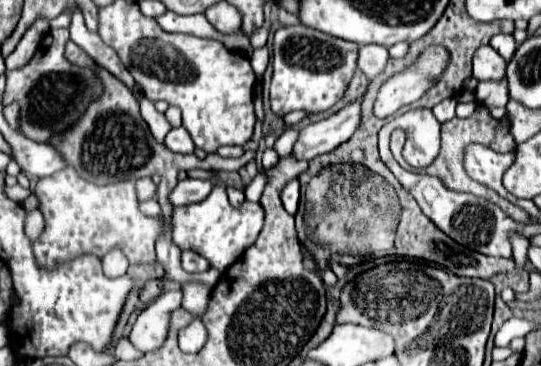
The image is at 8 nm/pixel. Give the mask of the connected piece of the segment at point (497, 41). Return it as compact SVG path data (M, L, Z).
M495 35L489 43L505 61L509 61L513 57L513 53L517 51L517 43L513 39L513 35Z

